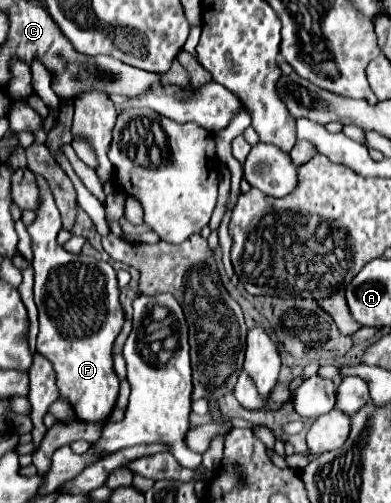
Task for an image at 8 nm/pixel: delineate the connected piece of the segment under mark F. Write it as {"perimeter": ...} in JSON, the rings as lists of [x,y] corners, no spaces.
{"perimeter":[[[38,176],[38,184],[42,188],[42,206],[38,208],[36,222],[28,226],[28,234],[32,236],[32,248],[34,248],[34,262],[32,262],[34,276],[36,276],[34,300],[36,300],[38,316],[40,316],[36,352],[52,362],[60,398],[64,398],[72,406],[76,418],[80,422],[106,422],[116,404],[118,382],[120,382],[112,364],[112,344],[124,322],[124,312],[118,300],[120,290],[118,290],[116,272],[108,262],[84,256],[84,254],[70,254],[58,244],[56,234],[62,228],[60,212],[54,204],[48,182],[42,176]]]}

